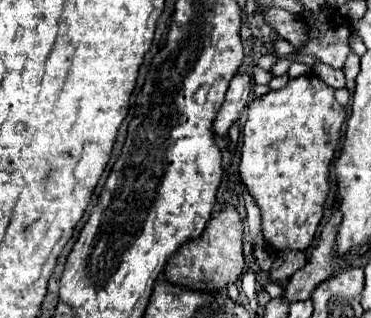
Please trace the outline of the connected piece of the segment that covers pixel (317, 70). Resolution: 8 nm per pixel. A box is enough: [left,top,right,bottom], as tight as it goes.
[312,64,346,88]

